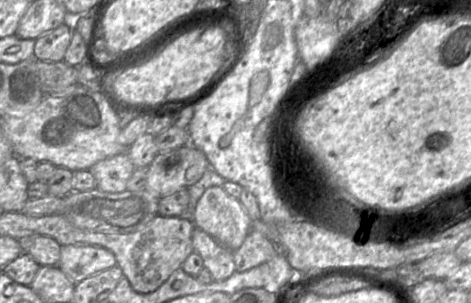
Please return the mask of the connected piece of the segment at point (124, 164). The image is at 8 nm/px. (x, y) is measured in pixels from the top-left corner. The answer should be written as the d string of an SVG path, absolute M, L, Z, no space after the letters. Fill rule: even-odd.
M127 151L101 160L89 168L95 178L95 187L110 193L127 190L127 181L134 170Z

